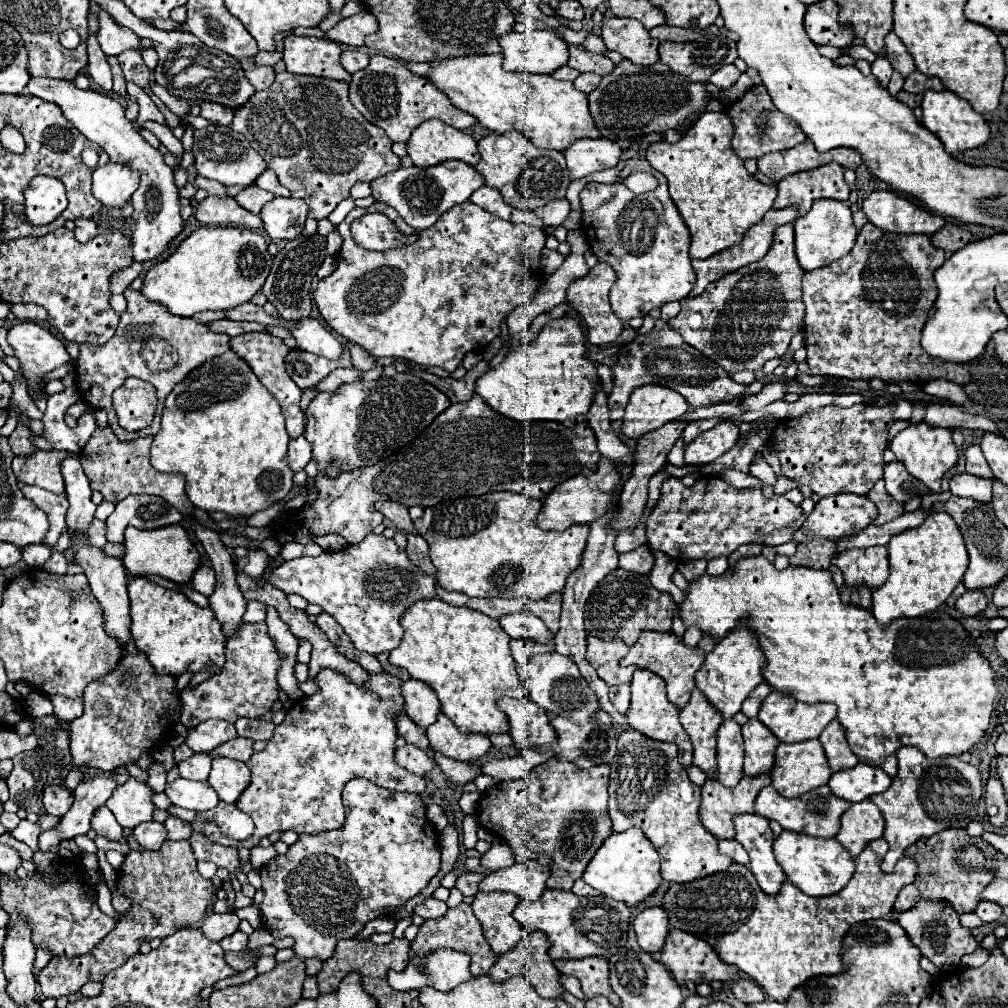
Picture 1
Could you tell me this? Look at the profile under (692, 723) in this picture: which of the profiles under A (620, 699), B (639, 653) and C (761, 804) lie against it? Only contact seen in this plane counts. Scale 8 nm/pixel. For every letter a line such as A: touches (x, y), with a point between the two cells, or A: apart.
A: apart
B: touches (689, 698)
C: apart

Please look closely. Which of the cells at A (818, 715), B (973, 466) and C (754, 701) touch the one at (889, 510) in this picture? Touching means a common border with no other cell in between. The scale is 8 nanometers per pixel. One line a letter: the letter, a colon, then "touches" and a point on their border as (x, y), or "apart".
A: apart
B: apart
C: apart

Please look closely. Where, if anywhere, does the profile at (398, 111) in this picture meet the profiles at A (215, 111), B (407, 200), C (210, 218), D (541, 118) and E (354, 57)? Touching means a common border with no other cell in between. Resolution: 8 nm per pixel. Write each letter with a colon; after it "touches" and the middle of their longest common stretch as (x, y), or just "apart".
A: apart
B: apart
C: apart
D: touches (450, 100)
E: touches (363, 67)

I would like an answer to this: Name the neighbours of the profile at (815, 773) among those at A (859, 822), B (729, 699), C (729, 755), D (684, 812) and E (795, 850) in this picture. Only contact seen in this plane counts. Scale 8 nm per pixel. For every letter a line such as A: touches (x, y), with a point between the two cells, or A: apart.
A: apart
B: apart
C: apart
D: apart
E: apart

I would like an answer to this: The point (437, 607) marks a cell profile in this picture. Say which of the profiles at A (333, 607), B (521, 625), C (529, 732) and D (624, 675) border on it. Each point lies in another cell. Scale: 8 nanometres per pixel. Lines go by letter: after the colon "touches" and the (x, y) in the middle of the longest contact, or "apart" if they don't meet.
A: touches (400, 618)
B: touches (504, 629)
C: touches (504, 711)
D: apart

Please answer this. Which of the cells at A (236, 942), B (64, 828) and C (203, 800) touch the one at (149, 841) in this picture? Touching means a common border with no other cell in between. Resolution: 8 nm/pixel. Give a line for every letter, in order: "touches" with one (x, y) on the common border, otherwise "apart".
A: apart
B: apart
C: apart

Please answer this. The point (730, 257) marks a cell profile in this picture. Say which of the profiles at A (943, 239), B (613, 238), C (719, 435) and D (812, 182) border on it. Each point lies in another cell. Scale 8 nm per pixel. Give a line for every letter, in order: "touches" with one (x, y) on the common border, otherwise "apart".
A: apart
B: touches (695, 277)
C: apart
D: touches (788, 206)

